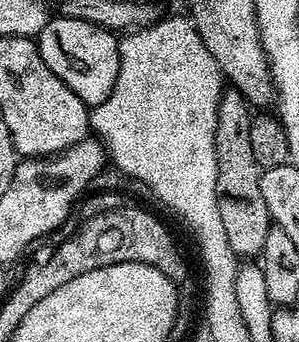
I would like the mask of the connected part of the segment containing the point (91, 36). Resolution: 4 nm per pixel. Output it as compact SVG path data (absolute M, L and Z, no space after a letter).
M55 16L37 35L37 45L45 68L49 68L49 72L65 83L88 108L101 104L109 92L113 92L119 71L119 38L112 31L85 20Z

